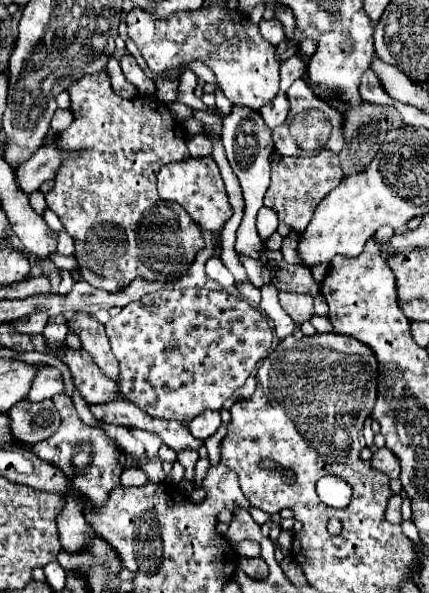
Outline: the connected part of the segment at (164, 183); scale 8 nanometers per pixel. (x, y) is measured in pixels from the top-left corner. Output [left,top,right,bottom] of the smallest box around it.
[157,155,233,257]

